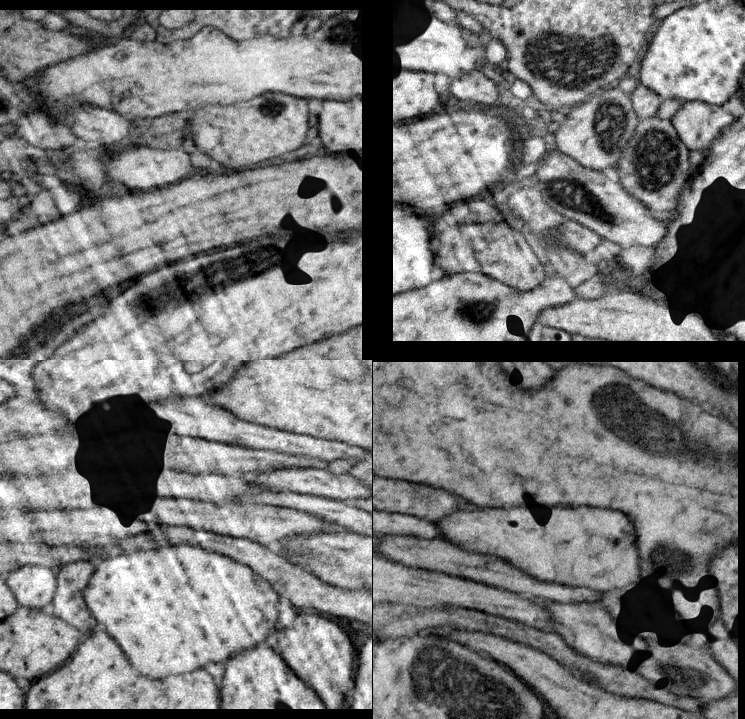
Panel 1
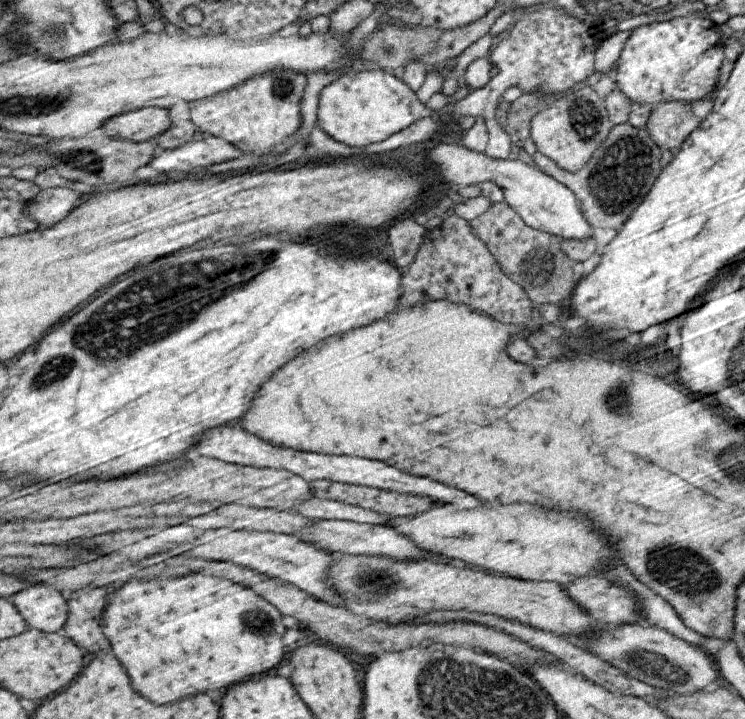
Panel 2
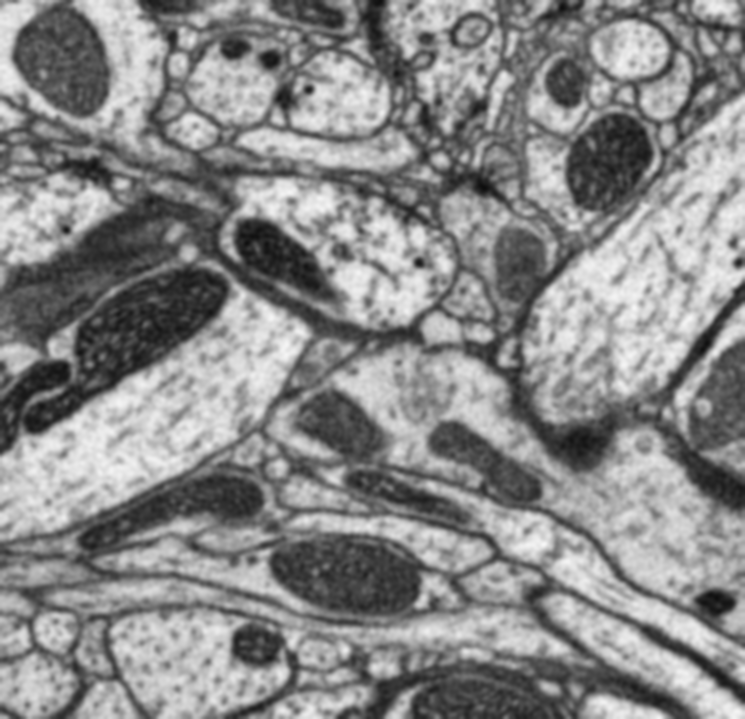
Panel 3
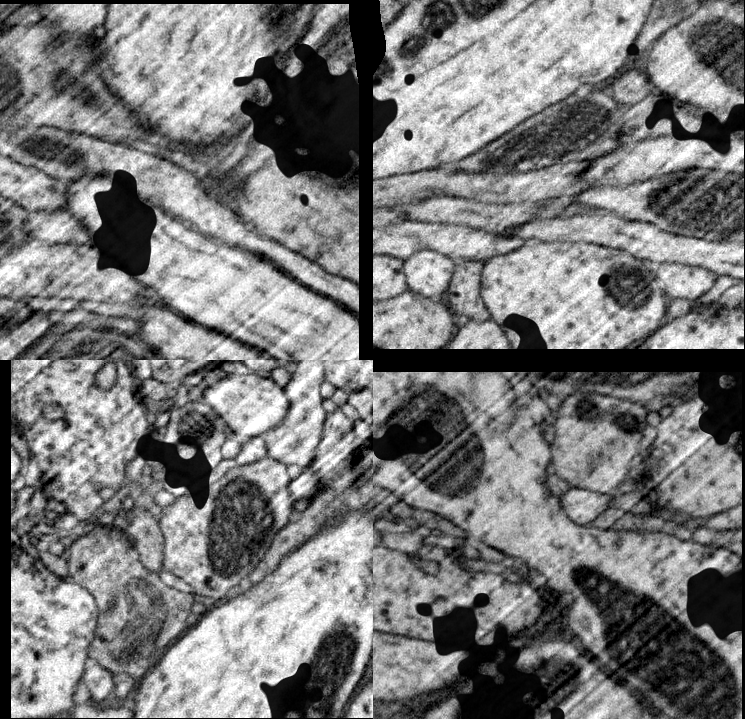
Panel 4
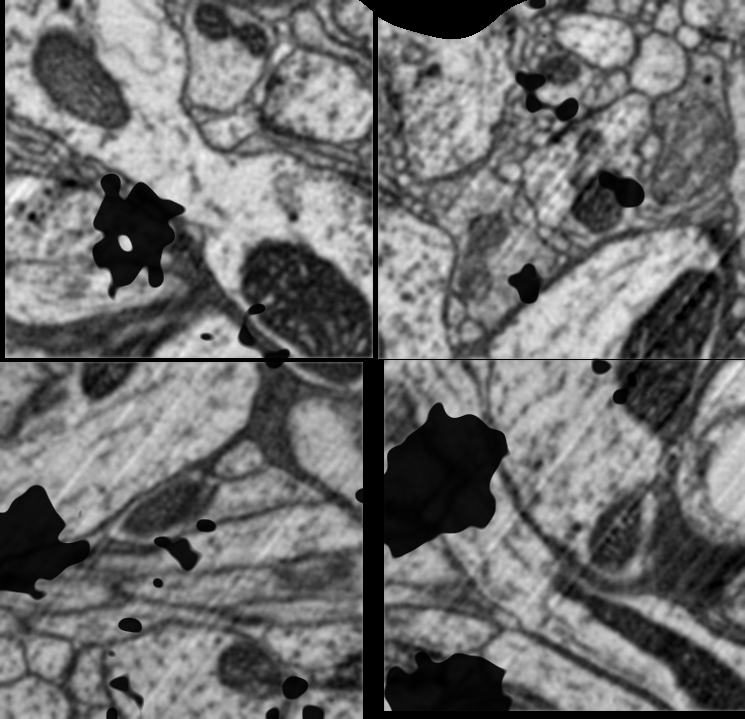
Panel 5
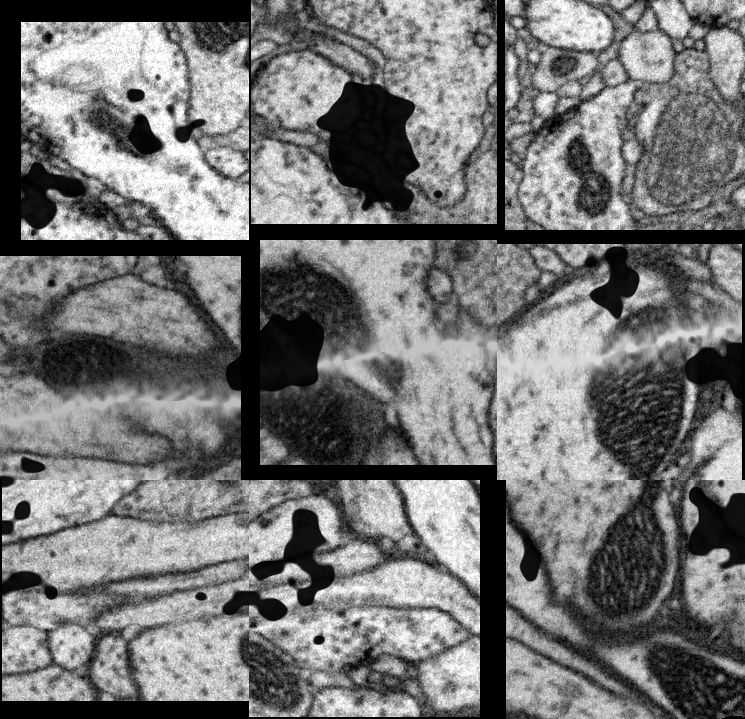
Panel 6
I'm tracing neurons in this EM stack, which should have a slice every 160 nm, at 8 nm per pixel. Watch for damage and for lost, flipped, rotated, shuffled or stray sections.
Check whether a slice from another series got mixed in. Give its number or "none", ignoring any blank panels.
none

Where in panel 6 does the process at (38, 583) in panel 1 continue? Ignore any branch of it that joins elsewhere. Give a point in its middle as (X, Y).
(73, 647)

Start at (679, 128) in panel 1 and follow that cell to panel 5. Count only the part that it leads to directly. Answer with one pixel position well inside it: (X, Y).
(659, 67)

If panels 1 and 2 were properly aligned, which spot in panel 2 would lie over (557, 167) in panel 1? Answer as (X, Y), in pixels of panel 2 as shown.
(537, 186)

